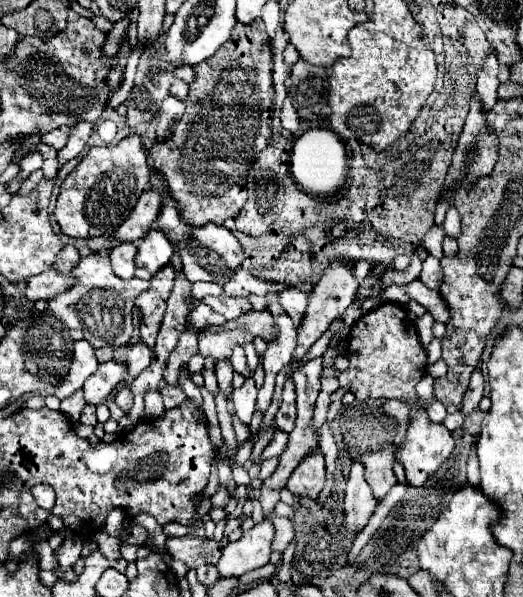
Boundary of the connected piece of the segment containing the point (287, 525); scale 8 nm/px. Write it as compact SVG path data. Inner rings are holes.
M269 514L267 518L273 520L277 532L275 532L275 540L273 540L273 552L283 552L291 540L295 538L295 532L293 532L293 524L289 518L279 518L275 514Z

